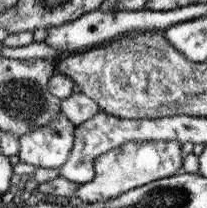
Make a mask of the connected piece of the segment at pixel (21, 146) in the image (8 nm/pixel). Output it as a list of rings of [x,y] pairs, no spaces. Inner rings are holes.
[[[58,113],[46,125],[21,134],[18,138],[19,162],[33,169],[47,168],[54,173],[65,162],[73,144],[74,125]]]

